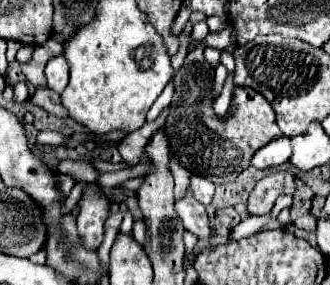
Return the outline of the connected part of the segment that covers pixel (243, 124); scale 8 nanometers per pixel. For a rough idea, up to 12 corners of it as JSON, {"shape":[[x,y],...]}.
{"shape":[[184,62],[162,130],[190,174],[216,186],[282,136],[268,100],[236,86],[212,108],[214,68]]}

